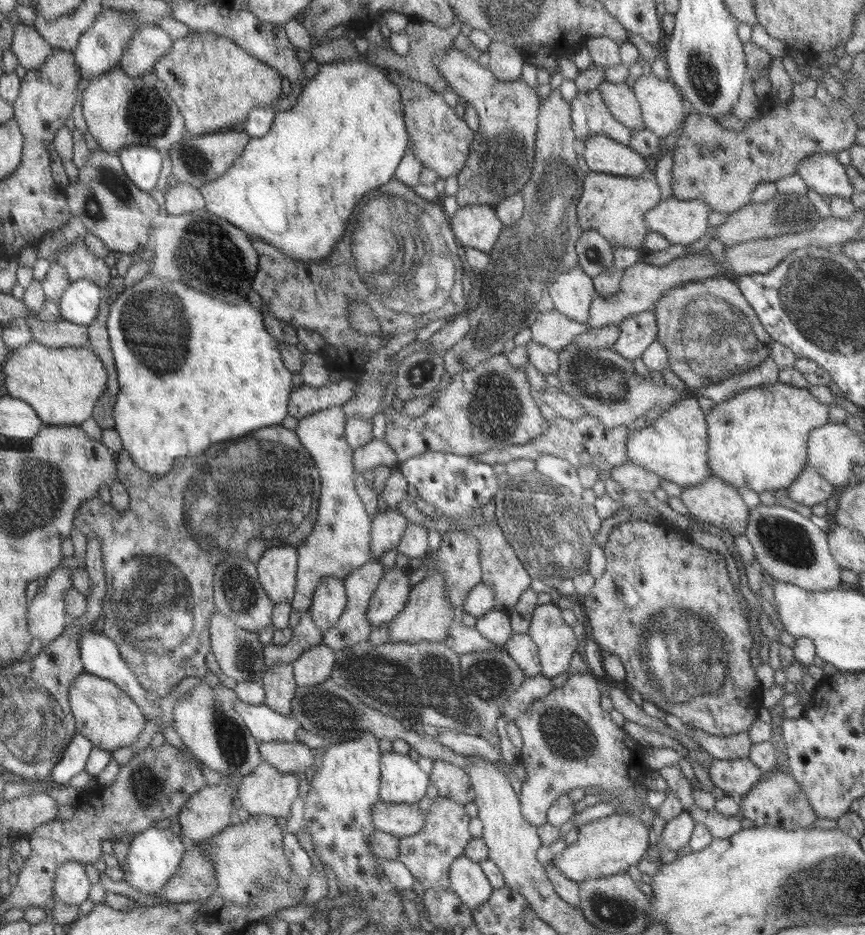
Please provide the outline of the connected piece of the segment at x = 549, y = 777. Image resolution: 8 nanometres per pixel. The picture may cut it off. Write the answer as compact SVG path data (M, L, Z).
M589 670L570 673L562 687L536 699L515 724L524 742L520 762L527 775L519 797L523 816L529 822L537 827L546 823L548 809L556 799L582 789L595 795L610 793L611 797L605 801L614 805L616 812L634 815L652 827L655 810L647 802L648 788L642 788L644 782L630 776L630 770L640 766L645 747L616 726L600 706L598 680Z

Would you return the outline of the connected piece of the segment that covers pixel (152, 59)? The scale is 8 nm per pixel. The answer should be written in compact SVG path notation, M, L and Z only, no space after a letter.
M142 24L134 30L132 40L122 52L122 58L117 66L123 68L130 77L146 75L153 71L157 60L172 50L172 44L168 32L158 25Z

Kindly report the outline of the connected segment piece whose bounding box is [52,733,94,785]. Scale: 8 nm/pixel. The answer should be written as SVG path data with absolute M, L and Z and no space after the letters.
M76 733L76 736L72 739L72 746L67 748L67 754L56 763L52 783L66 785L72 776L86 770L90 751L93 747L94 745L91 740L88 740L88 737Z

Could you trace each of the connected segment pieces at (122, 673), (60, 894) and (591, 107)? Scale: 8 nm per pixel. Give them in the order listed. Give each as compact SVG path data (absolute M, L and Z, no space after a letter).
M92 627L85 628L80 639L83 668L88 673L115 681L128 696L132 697L149 719L161 714L160 704L152 704L147 699L146 689L135 672L123 660L118 646L104 634L96 633Z
M68 861L56 872L54 894L64 904L80 906L88 900L90 886L92 884L84 872L84 866L78 861Z
M600 89L579 92L571 101L571 122L581 142L589 136L606 136L629 145L632 132L611 114Z

